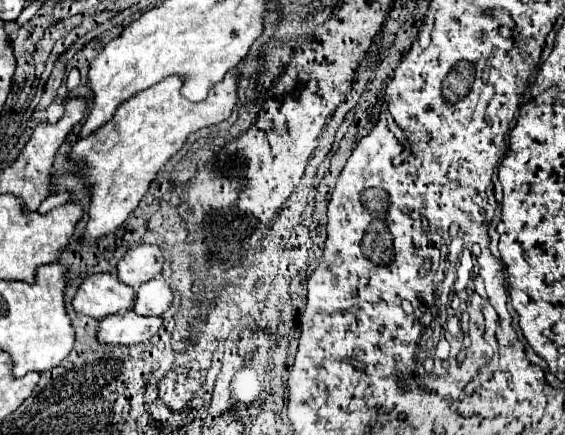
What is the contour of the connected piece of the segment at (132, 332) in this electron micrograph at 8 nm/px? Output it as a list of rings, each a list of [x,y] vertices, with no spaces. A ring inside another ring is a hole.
[[[121,312],[101,318],[97,326],[97,340],[103,344],[131,346],[149,340],[161,326],[161,318],[139,316],[135,312]]]

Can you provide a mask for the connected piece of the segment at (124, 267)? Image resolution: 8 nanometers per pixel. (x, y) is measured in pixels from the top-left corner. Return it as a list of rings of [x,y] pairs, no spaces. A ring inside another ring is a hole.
[[[137,244],[127,250],[127,254],[117,264],[119,282],[139,288],[139,284],[155,278],[163,266],[163,252],[157,246]]]

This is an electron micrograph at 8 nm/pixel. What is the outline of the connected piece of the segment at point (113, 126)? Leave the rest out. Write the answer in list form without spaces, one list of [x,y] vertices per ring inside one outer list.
[[[235,68],[229,70],[203,102],[189,102],[181,96],[181,78],[165,78],[119,106],[115,118],[111,118],[107,126],[101,126],[95,134],[79,140],[71,148],[67,162],[73,166],[73,174],[83,180],[91,198],[89,220],[81,238],[83,244],[95,244],[125,222],[133,208],[137,208],[159,168],[181,150],[191,132],[229,118],[237,102],[237,74]]]

